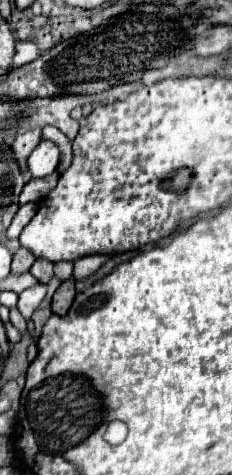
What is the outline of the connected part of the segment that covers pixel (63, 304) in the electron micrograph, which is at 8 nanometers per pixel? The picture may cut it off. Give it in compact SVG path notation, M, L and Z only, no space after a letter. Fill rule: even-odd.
M70 277L70 279L66 279L66 281L62 281L62 285L58 287L58 291L54 293L54 299L52 299L52 311L56 313L56 315L66 315L66 311L70 309L70 305L72 305L72 301L74 301L74 297L76 297L76 291L74 291L74 277Z

